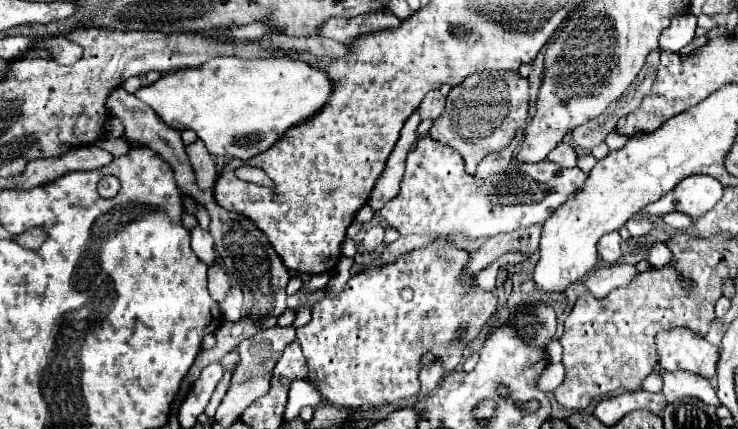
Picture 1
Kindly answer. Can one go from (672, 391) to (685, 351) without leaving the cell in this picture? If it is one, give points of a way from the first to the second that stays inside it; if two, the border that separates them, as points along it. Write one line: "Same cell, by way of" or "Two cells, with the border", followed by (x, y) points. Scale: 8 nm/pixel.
Two cells, with the border (663, 370), (671, 372), (676, 372), (679, 370), (689, 371), (692, 373), (696, 373), (696, 375), (705, 377), (706, 379), (712, 380)

